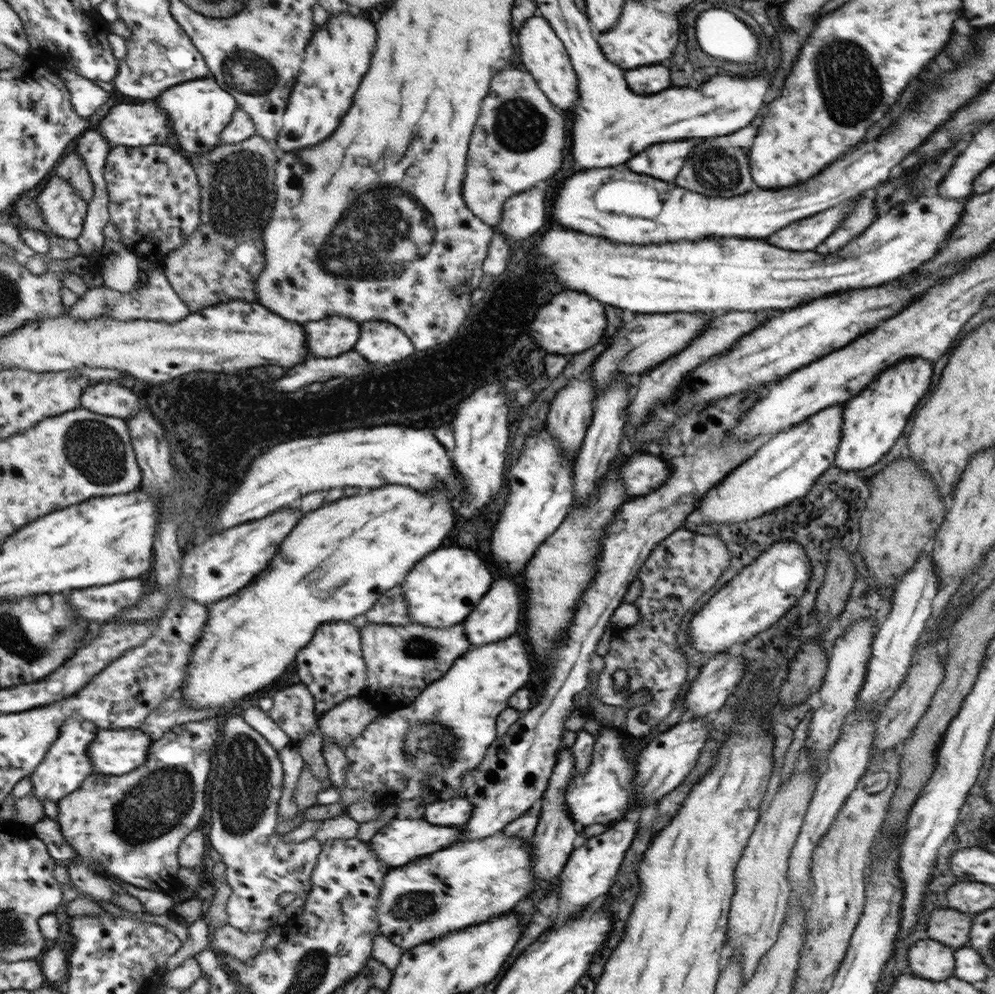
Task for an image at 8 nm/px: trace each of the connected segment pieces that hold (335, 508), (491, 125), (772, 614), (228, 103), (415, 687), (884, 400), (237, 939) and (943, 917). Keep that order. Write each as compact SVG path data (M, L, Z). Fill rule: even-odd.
M398 484L396 486L384 486L384 488L378 488L378 490L370 490L368 494L362 494L362 496L342 498L340 502L326 504L324 508L306 514L296 525L291 535L288 536L286 543L283 544L281 551L272 560L270 566L260 576L257 576L256 580L240 592L210 606L211 620L209 620L208 626L205 628L204 636L201 638L200 643L198 643L198 647L194 649L195 652L192 655L191 666L189 666L191 678L189 678L189 681L185 684L183 690L181 690L180 696L184 697L197 709L226 708L234 700L240 700L244 696L250 696L250 694L258 692L260 688L270 686L274 680L278 680L297 661L300 651L304 651L304 648L310 646L312 640L315 639L318 628L322 627L324 623L354 620L356 616L366 614L378 602L380 596L386 594L391 588L402 586L406 582L404 576L414 568L414 564L418 560L422 560L426 554L430 554L432 550L436 550L442 544L442 540L446 538L446 534L450 532L450 528L454 526L454 518L452 518L454 516L454 510L448 504L450 502L449 490L443 484L441 486L442 488L438 488L438 490L444 490L444 492L440 492L440 494L438 492L420 494L420 492L412 490L412 488L398 488Z
M522 67L501 70L496 76L496 84L492 84L492 96L488 96L488 104L484 104L484 116L479 116L474 125L468 149L465 177L462 183L462 196L466 206L475 212L480 220L495 227L502 222L503 204L511 196L532 188L540 180L552 178L562 166L562 150L566 140L566 122L562 114L554 110L548 96L535 78Z
M778 542L778 544L770 546L766 552L758 555L756 560L753 560L732 580L729 580L698 612L695 612L694 619L691 620L690 627L688 627L692 648L696 648L698 652L704 652L708 656L739 648L748 642L748 638L764 632L770 624L774 624L780 616L784 616L797 603L808 586L811 574L811 561L798 544Z
M212 76L169 88L158 100L160 107L171 112L181 149L190 156L194 154L204 156L205 152L224 144L223 132L235 119L235 112L241 108L239 100Z
M368 623L359 628L362 634L363 659L367 663L367 686L361 696L381 705L388 712L405 709L429 684L440 680L452 666L457 658L460 658L473 647L467 639L466 629L462 624L455 624L450 628L432 628L425 624L410 625L379 625Z
M904 358L900 364L886 368L886 371L876 376L864 391L846 402L843 436L833 466L848 472L864 470L876 464L906 430L910 414L930 388L932 374L932 361L924 358Z
M228 923L225 927L214 929L212 946L219 951L226 951L237 959L252 960L265 948L266 940L270 936L270 930L262 932L244 932L238 927Z
M934 909L926 918L928 939L958 948L970 943L971 926L974 917L954 909Z

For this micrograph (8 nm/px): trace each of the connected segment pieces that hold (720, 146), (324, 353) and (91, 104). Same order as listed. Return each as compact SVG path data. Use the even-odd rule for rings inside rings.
M729 135L702 138L698 148L694 148L694 152L691 152L692 156L687 156L684 172L680 172L676 178L676 184L680 188L704 194L704 196L732 198L743 195L752 190L752 184L754 184L750 178L751 166L748 166L744 151L740 147L731 145Z
M342 315L304 324L312 344L310 357L338 358L354 350L361 335L359 325L354 319Z
M61 69L57 73L52 74L69 84L73 94L75 109L84 118L94 116L104 104L110 102L110 91L96 85L92 79L80 73Z

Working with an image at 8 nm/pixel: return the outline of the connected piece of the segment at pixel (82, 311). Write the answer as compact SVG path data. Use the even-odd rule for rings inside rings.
M157 264L157 266L152 266L146 270L149 274L148 283L144 284L142 288L136 288L132 292L125 293L115 291L114 288L106 284L100 285L94 289L89 289L68 310L68 313L78 320L94 320L99 316L109 316L126 322L129 320L160 320L172 323L180 322L193 313L186 301L175 291L164 264Z

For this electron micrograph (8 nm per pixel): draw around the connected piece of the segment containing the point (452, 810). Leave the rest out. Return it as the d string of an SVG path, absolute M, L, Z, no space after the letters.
M464 798L434 802L425 808L426 814L422 816L432 826L458 826L462 827L468 822L472 814L472 804Z

